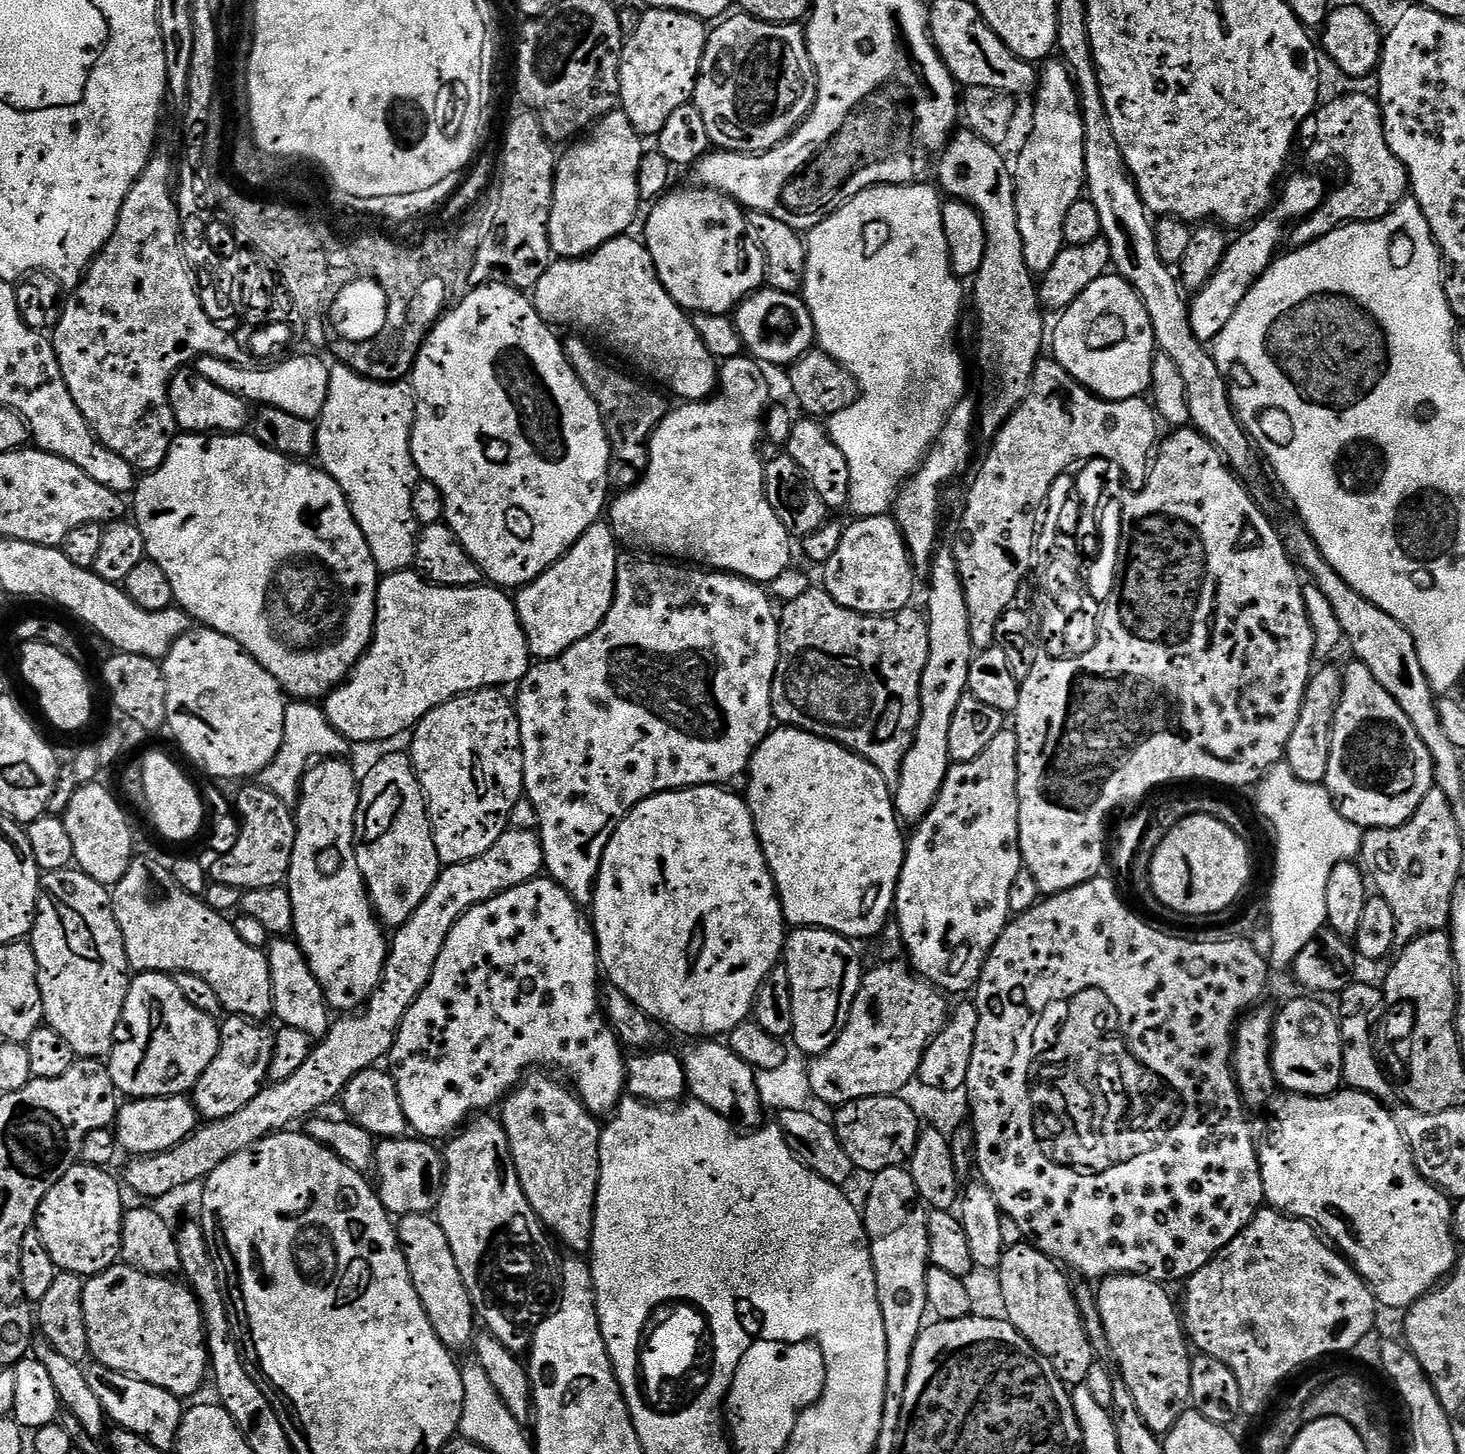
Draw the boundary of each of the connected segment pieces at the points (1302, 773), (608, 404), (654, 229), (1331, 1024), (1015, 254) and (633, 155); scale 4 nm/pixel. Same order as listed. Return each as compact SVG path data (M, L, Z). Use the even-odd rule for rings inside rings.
M1332 666L1317 667L1312 677L1308 679L1298 722L1294 726L1294 734L1290 734L1290 742L1284 751L1283 763L1288 764L1290 770L1294 770L1294 778L1302 778L1302 782L1311 784L1324 784L1326 781L1326 770L1330 766L1332 719L1340 701L1340 690L1344 685L1341 669L1328 667Z
M572 334L569 340L563 341L564 353L570 366L578 374L578 378L590 390L598 410L602 414L604 429L608 431L608 441L612 443L612 454L617 461L620 460L628 468L643 470L648 467L648 441L652 439L652 431L664 421L670 411L667 404L655 387L647 383L639 384L635 375L627 376L616 368L611 368L604 360L599 360L592 353L587 339ZM585 340L585 341L584 341ZM652 387L652 388L647 388Z
M703 186L691 187L669 191L651 205L652 213L644 224L642 239L648 246L662 286L676 304L692 314L727 316L735 313L737 304L764 284L764 255L748 235L745 209L723 192Z
M1312 998L1316 1000L1292 1000L1279 1013L1274 1016L1274 1023L1272 1025L1272 1072L1276 1075L1276 1083L1283 1091L1288 1094L1295 1094L1298 1096L1331 1096L1333 1092L1341 1087L1344 1071L1342 1070L1342 1038L1340 1037L1340 1022L1335 1011L1332 1012L1323 1004L1323 999Z
M969 130L963 132L957 131L955 135L949 139L948 144L944 147L944 151L939 153L938 163L934 168L934 176L940 179L938 188L945 197L955 198L957 200L964 200L970 206L974 206L974 210L978 210L978 214L982 218L982 222L986 226L986 258L982 258L982 266L978 270L978 274L974 277L973 288L970 288L970 300L976 303L976 328L980 331L980 372L984 375L984 397L978 400L978 432L987 438L995 437L999 432L1001 426L1007 422L1012 415L1016 413L1016 408L1028 396L1028 392L1032 389L1032 375L1036 369L1036 364L1042 359L1040 352L1046 348L1046 328L1044 332L1044 316L1042 305L1040 302L1040 294L1038 291L1037 281L1034 279L1034 273L1026 266L1026 258L1022 254L1022 234L1018 231L1018 210L1016 209L1016 182L1014 175L1006 168L1006 163L1002 162L1002 154L996 146L991 145L990 142L983 141L982 138L976 136L975 133Z
M617 110L597 120L587 135L577 139L571 145L573 148L559 157L548 227L550 246L557 257L588 256L631 229L628 227L635 222L636 211L642 207L638 166L646 151L643 143L630 118Z

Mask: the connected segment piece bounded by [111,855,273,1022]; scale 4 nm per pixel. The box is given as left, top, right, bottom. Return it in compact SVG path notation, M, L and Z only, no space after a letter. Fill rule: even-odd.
M137 855L130 862L124 877L111 889L111 893L112 909L122 930L128 967L133 973L198 974L198 978L210 982L214 994L218 994L222 1002L225 1013L257 1022L267 1021L267 1016L273 1015L272 982L267 955L259 948L248 946L236 933L235 923L227 915L215 912L208 905L207 899L190 894L185 888L178 886L167 863L159 864L148 856Z

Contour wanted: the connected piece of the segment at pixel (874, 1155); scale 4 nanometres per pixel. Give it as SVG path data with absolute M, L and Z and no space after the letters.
M899 1095L858 1098L849 1104L839 1105L835 1112L834 1127L853 1169L860 1171L861 1168L868 1174L875 1174L911 1161L922 1124Z

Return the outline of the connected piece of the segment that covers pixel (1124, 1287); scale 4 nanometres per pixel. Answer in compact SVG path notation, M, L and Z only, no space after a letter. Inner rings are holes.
M1108 1276L1099 1281L1095 1289L1096 1305L1102 1314L1102 1326L1108 1339L1107 1351L1112 1352L1116 1364L1120 1367L1118 1376L1124 1380L1134 1398L1134 1406L1142 1421L1152 1432L1166 1434L1190 1408L1190 1344L1182 1323L1178 1304L1172 1301L1169 1289L1155 1284L1146 1276Z

